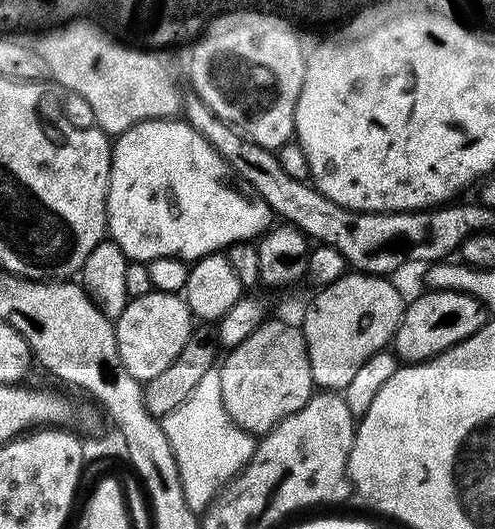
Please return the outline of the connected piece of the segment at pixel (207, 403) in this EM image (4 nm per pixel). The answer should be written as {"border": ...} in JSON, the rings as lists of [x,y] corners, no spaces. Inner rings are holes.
{"border":[[[215,368],[210,369],[196,383],[195,390],[184,403],[161,418],[161,422],[176,457],[185,499],[191,510],[203,512],[223,486],[250,461],[256,444],[255,438],[235,424],[224,410],[220,375]]]}

